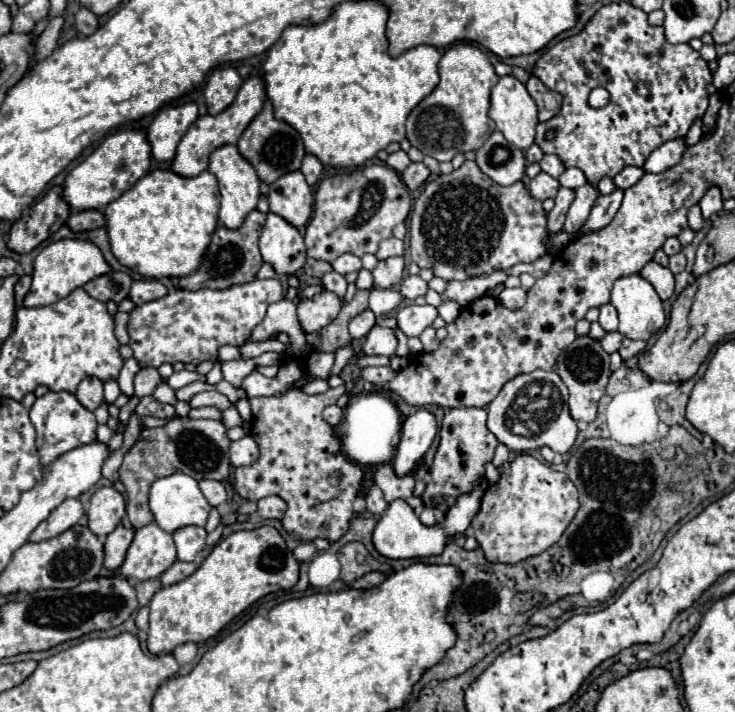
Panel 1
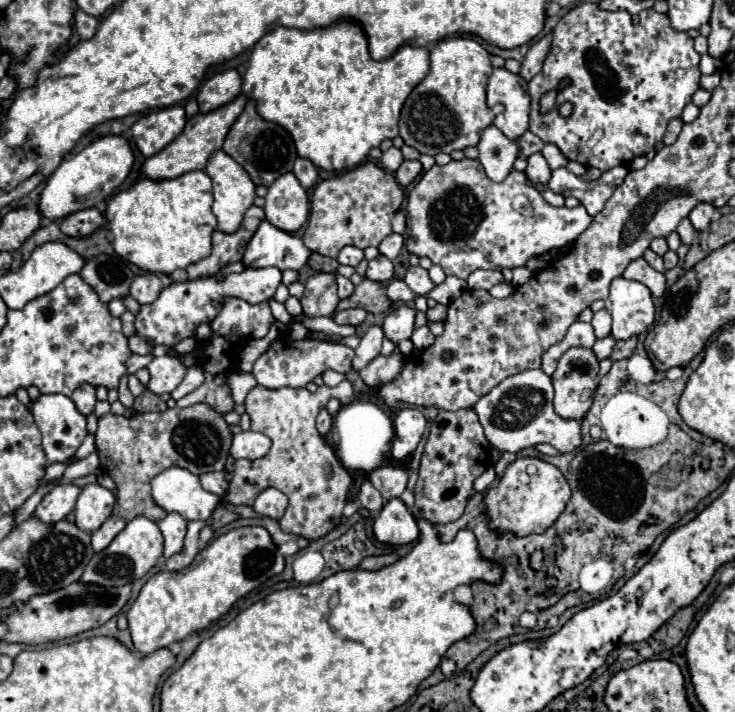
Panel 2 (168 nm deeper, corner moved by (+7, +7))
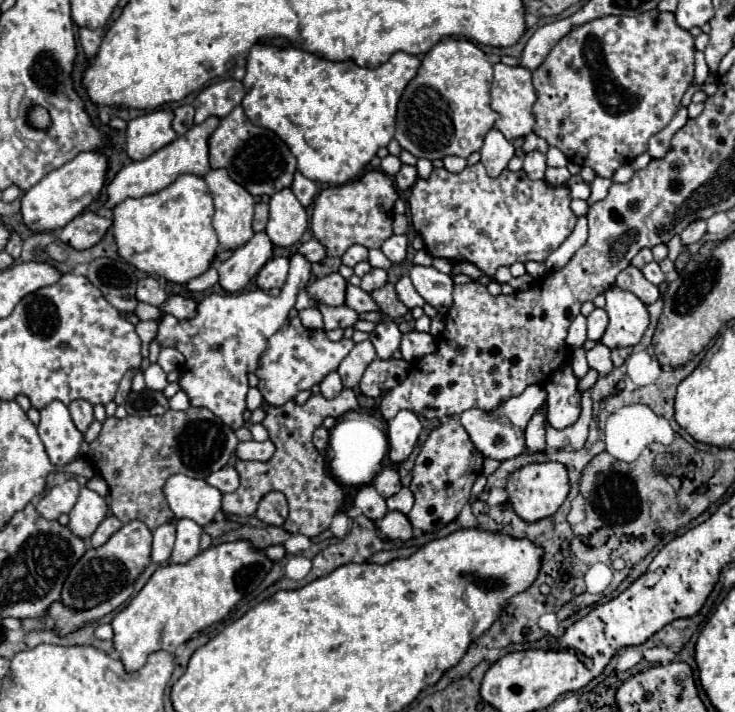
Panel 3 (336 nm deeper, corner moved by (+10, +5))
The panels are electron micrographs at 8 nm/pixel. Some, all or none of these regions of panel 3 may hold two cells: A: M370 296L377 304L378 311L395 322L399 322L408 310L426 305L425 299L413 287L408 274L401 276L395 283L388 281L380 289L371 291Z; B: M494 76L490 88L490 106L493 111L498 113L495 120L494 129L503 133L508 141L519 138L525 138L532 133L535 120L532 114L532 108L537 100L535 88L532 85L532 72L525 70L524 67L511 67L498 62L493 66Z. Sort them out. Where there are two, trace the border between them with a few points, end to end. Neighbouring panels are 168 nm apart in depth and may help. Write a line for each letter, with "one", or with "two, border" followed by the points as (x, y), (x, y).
A: two, border (395, 283), (395, 294), (407, 310)
B: one

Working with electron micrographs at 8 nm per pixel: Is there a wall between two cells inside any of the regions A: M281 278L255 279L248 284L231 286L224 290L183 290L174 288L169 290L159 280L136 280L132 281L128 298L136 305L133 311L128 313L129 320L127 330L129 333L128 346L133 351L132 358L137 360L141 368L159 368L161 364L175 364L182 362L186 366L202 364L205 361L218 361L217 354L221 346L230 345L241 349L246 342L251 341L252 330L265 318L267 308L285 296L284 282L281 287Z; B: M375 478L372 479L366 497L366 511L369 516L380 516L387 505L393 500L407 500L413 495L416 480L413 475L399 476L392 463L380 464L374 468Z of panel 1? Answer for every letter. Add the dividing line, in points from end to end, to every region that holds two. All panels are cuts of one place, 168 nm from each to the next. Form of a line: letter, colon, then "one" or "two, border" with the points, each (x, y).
A: two, border (168, 292), (161, 297), (136, 306)
B: two, border (372, 482), (382, 492), (382, 496), (387, 503)

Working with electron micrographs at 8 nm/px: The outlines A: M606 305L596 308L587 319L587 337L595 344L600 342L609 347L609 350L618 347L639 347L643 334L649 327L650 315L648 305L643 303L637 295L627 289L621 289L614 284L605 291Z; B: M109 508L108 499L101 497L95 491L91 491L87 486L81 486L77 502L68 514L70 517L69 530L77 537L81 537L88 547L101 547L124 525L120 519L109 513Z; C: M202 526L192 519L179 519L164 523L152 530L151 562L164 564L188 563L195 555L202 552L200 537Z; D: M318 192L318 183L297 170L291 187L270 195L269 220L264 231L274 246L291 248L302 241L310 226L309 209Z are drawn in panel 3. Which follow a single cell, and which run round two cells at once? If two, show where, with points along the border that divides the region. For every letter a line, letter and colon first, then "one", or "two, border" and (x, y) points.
A: two, border (604, 308), (608, 322), (600, 337), (600, 341)
B: two, border (109, 513), (99, 523), (87, 539), (87, 542)
C: two, border (175, 521), (175, 540), (169, 555), (169, 561)
D: two, border (290, 187), (294, 196), (308, 209)

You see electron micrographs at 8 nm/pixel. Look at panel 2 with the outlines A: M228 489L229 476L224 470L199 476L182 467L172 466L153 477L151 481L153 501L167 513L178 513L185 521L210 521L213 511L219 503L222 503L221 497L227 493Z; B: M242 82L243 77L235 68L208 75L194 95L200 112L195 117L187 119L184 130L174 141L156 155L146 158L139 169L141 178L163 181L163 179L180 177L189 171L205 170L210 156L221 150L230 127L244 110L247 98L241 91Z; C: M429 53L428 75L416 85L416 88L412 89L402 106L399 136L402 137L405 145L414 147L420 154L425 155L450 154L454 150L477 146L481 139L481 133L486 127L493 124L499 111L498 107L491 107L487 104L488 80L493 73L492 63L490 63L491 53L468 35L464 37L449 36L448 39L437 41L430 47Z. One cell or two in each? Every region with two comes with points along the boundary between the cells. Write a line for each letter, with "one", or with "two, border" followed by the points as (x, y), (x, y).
A: two, border (199, 476), (201, 486), (220, 498)
B: two, border (241, 94), (217, 108), (199, 113)
C: one

